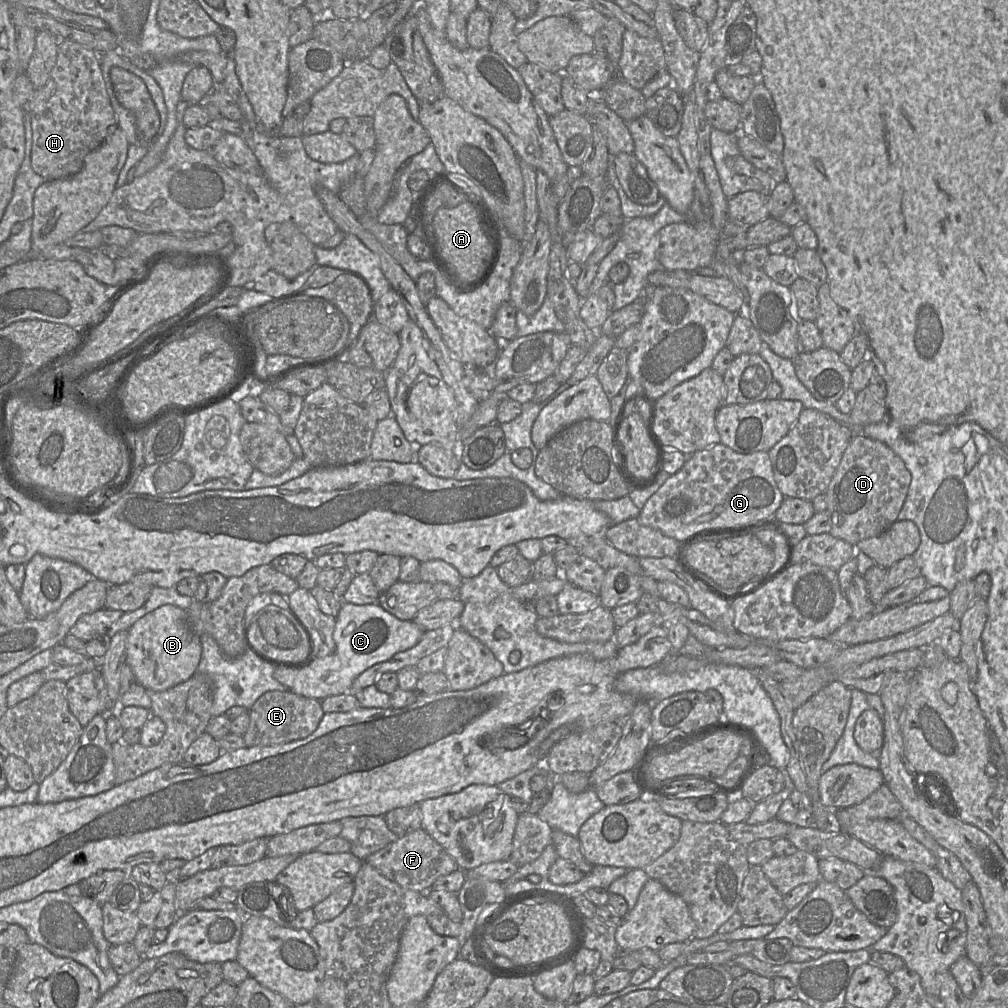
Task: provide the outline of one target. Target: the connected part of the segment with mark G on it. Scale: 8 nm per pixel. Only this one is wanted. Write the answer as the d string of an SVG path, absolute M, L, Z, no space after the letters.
M720 442L687 455L683 467L646 501L637 520L680 540L705 529L739 527L772 519L783 500L768 451L742 454Z

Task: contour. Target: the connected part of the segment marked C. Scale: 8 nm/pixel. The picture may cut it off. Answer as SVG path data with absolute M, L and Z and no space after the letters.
M343 602L333 632L335 651L331 655L315 659L303 669L275 668L274 677L295 694L323 700L350 692L354 680L375 664L392 658L396 653L408 650L421 639L423 629L413 620L400 620L378 603L356 605Z

